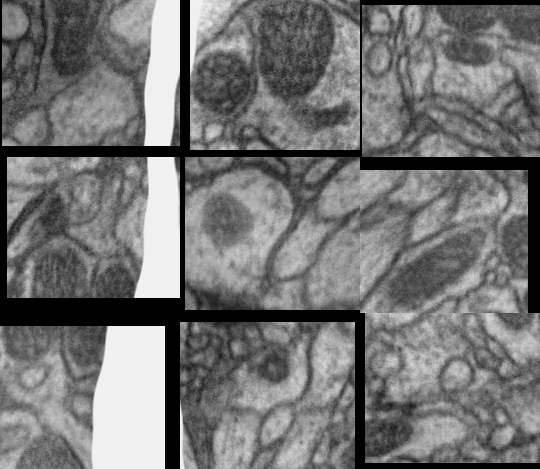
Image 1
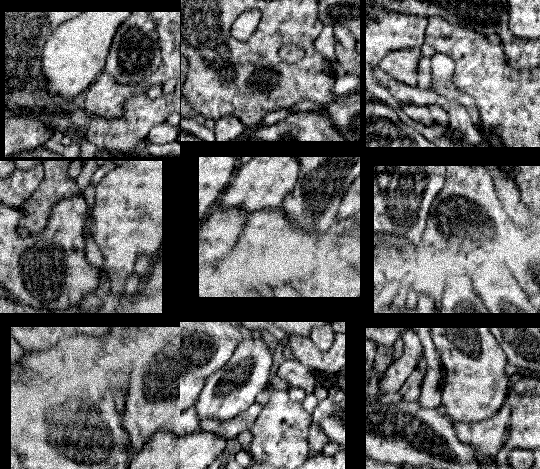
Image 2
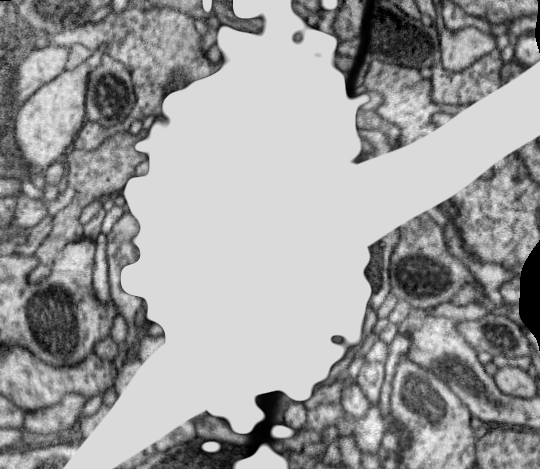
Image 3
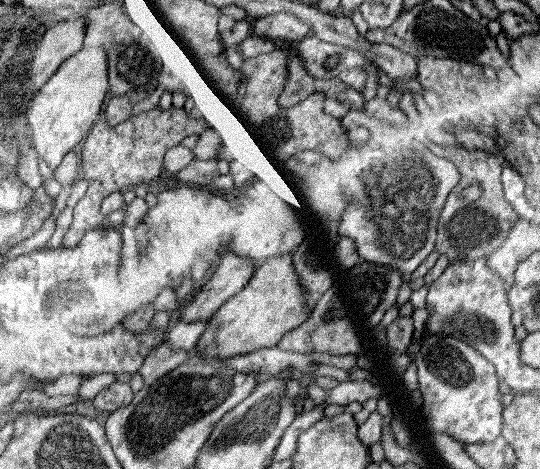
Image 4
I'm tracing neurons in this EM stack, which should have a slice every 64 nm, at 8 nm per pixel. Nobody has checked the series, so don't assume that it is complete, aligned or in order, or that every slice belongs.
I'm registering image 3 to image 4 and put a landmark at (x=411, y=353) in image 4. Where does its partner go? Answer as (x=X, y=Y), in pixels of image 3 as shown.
(x=383, y=392)

